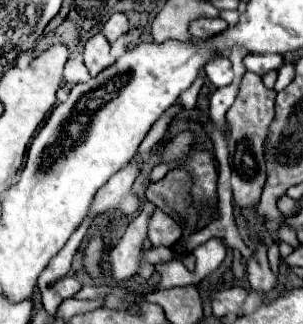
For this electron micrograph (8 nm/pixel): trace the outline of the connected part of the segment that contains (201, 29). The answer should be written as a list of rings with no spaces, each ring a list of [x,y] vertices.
[[[205,19],[205,21],[193,21],[189,27],[191,37],[211,37],[213,33],[223,33],[227,29],[227,23],[223,19]]]

